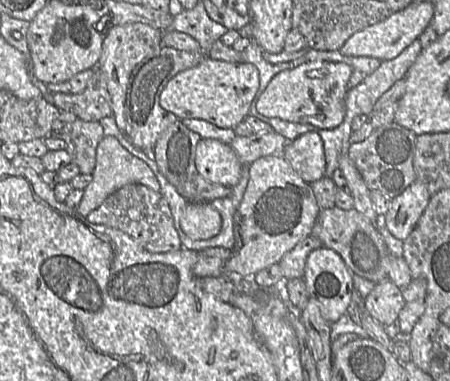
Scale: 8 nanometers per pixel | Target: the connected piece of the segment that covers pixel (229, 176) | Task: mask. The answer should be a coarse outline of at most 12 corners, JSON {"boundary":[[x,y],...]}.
{"boundary":[[197,144],[195,166],[209,182],[232,188],[243,165],[228,144]]}

